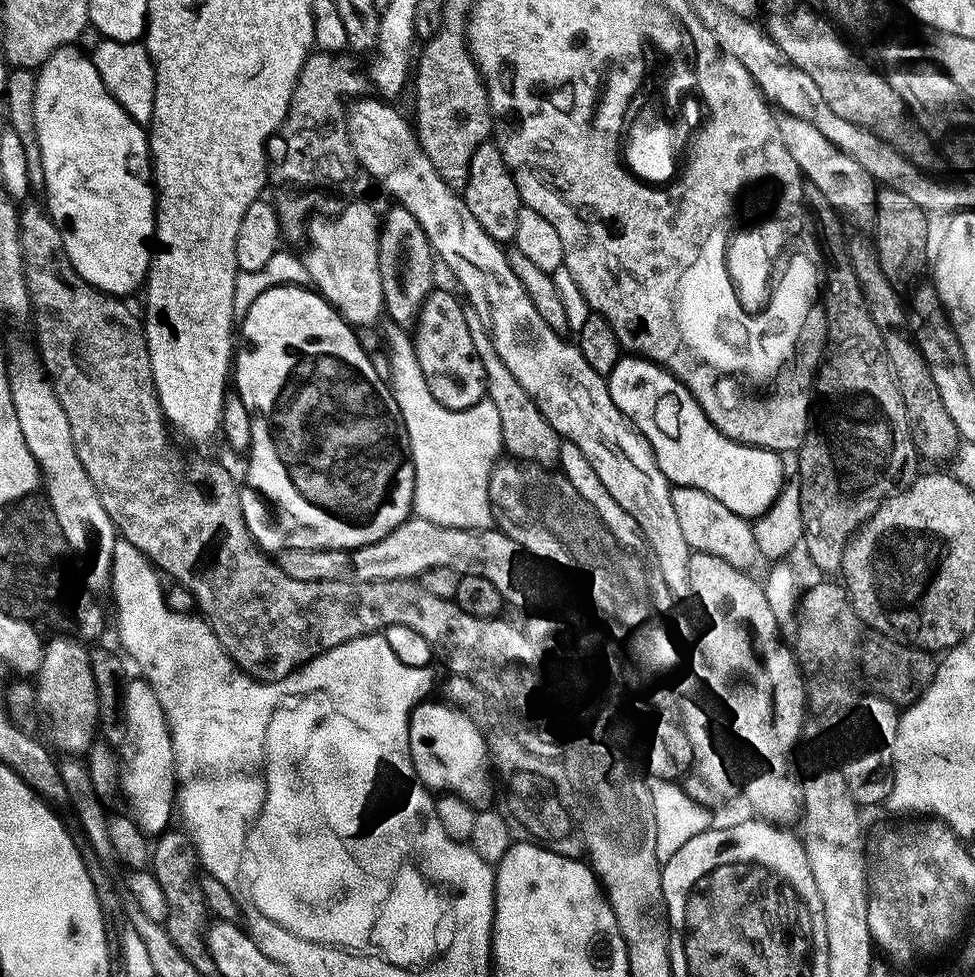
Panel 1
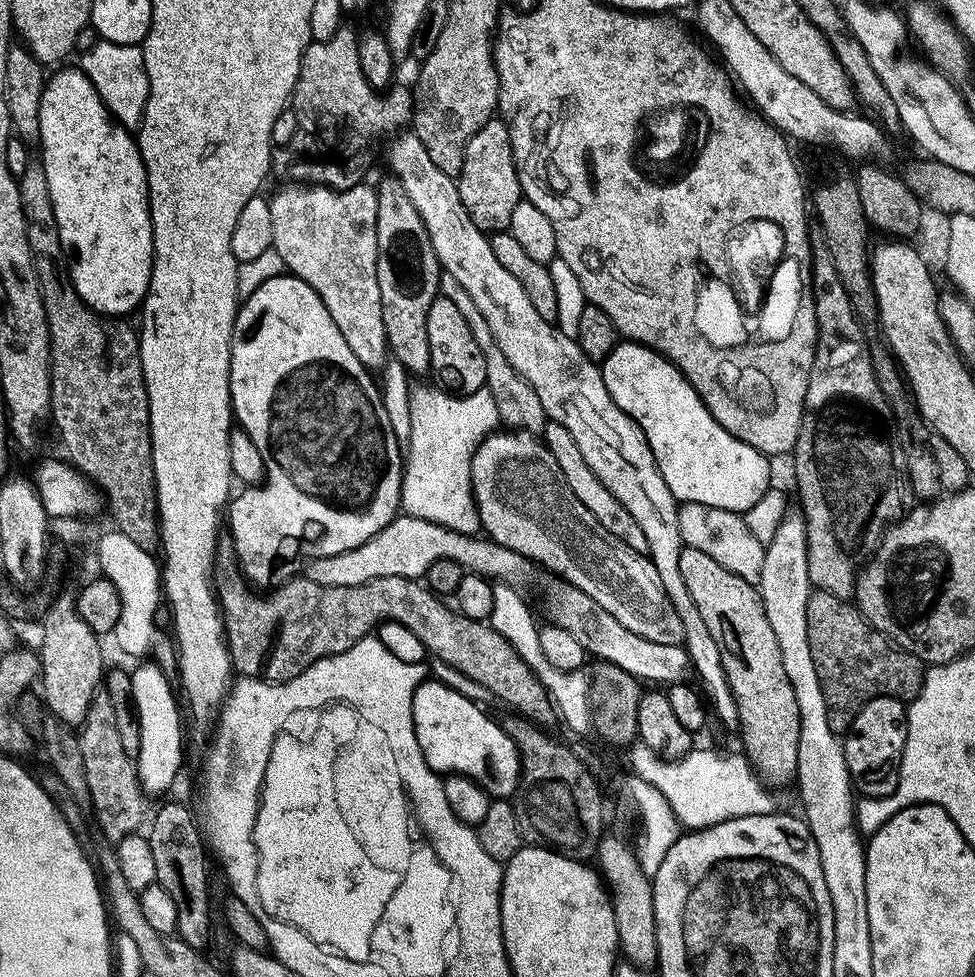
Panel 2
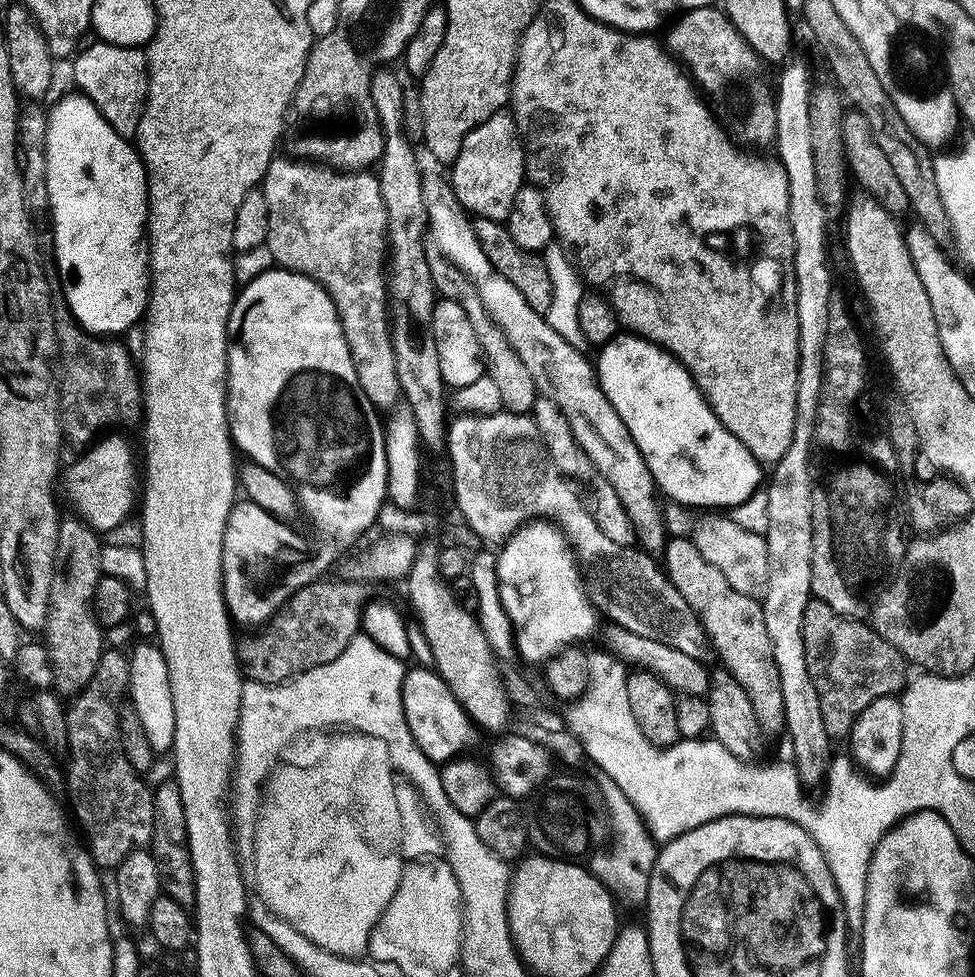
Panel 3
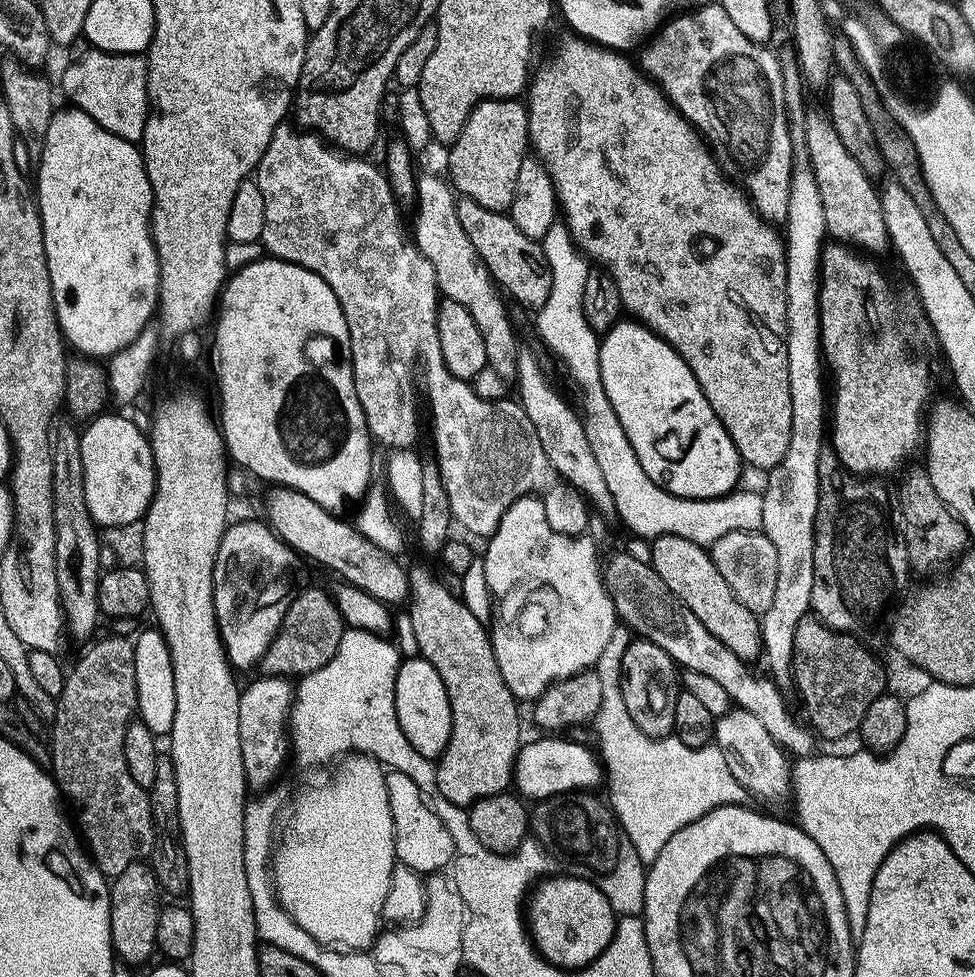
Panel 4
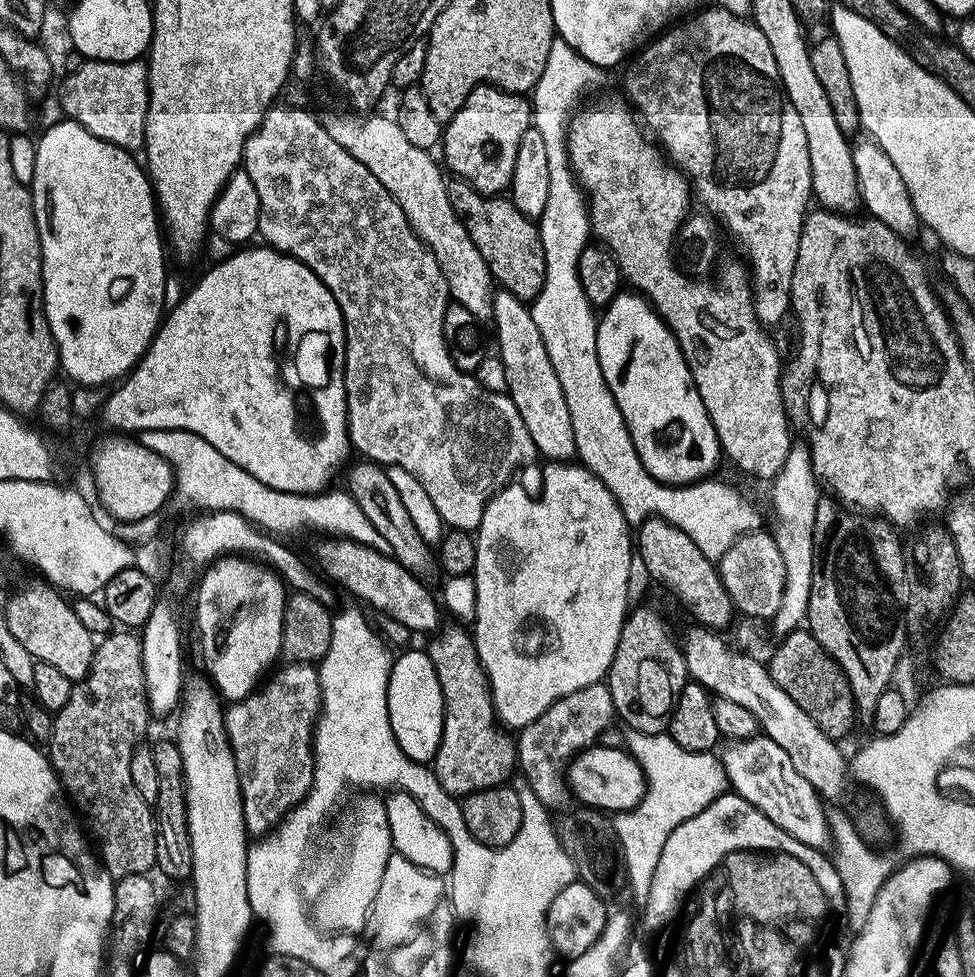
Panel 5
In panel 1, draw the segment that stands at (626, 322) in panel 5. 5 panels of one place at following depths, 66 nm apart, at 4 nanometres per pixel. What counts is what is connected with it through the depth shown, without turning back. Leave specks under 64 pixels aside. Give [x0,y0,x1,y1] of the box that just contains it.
[607,354,786,522]

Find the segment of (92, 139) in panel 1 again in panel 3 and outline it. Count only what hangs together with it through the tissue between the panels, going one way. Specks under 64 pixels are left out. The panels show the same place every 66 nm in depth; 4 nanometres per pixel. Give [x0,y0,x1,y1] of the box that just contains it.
[48,94,150,338]

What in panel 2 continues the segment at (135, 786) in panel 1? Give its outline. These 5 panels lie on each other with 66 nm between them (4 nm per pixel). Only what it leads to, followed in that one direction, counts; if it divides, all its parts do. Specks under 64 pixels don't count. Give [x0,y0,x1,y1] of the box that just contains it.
[131,663,184,796]

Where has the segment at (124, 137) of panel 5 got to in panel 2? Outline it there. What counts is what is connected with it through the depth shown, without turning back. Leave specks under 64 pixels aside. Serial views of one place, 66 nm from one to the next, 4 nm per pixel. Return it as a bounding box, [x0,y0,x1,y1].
[82,42,150,130]

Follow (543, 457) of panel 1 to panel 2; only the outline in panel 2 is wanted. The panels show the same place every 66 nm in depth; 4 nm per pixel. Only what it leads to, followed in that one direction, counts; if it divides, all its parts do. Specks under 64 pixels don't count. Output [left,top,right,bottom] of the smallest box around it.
[440,273,550,434]

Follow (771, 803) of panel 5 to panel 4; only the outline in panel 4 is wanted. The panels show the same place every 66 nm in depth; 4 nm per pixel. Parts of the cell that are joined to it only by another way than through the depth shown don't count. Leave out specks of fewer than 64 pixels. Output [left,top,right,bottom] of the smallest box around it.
[714,710,793,800]

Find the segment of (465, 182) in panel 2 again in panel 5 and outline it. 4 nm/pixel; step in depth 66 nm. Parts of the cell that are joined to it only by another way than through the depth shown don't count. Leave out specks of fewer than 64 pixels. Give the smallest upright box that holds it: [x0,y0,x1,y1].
[443,86,534,196]

